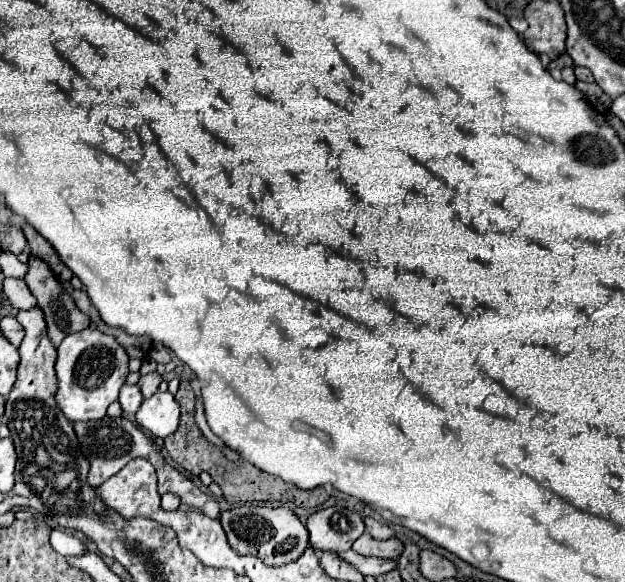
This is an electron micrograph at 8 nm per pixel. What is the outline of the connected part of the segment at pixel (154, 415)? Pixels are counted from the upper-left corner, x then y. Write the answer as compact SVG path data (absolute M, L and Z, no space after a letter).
M155 392L151 398L143 400L135 418L137 424L153 436L167 438L179 426L179 404L169 392Z

